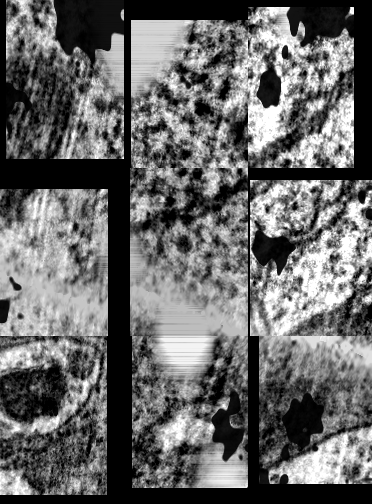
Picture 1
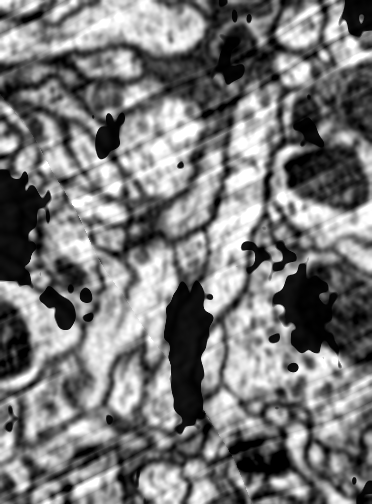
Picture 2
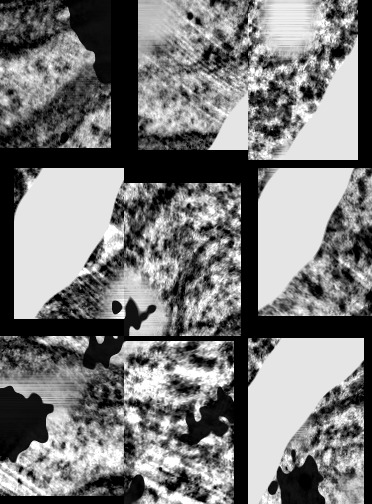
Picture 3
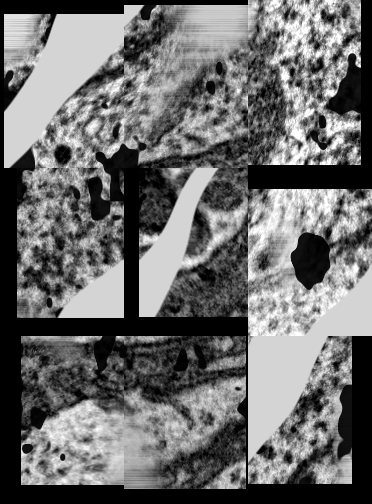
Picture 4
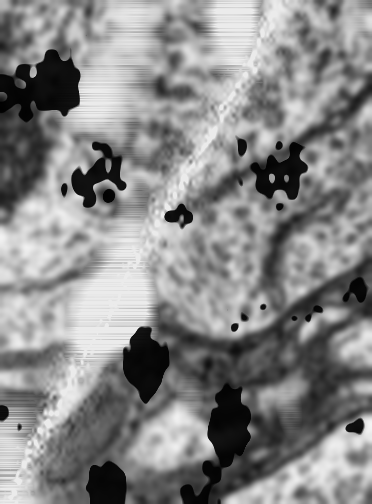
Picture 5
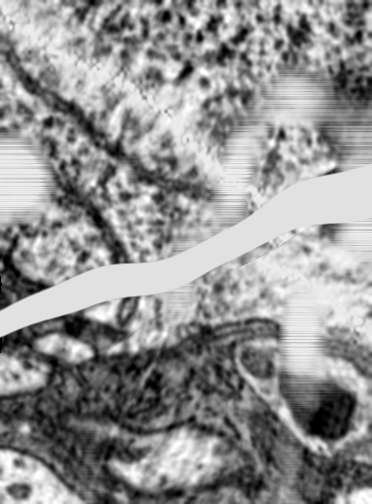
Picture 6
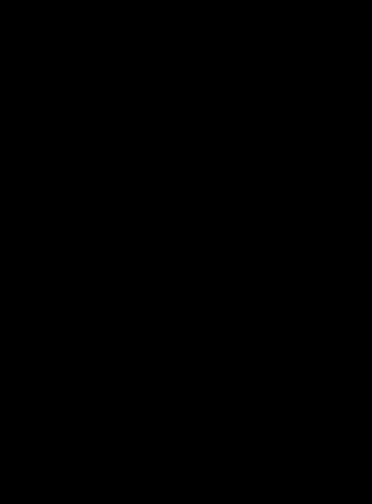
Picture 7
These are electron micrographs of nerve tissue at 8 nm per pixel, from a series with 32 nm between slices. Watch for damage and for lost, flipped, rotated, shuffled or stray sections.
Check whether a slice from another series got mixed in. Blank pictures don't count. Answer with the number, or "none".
2

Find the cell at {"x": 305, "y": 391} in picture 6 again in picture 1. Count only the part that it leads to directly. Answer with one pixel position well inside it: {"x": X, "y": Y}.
{"x": 28, "y": 390}

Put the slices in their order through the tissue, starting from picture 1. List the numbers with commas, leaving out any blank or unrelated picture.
1, 6, 5, 3, 4

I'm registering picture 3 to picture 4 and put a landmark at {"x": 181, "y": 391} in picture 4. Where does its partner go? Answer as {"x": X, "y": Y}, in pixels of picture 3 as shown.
{"x": 36, "y": 43}

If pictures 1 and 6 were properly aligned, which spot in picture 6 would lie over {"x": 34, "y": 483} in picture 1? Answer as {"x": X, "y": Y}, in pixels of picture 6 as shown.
{"x": 323, "y": 500}

